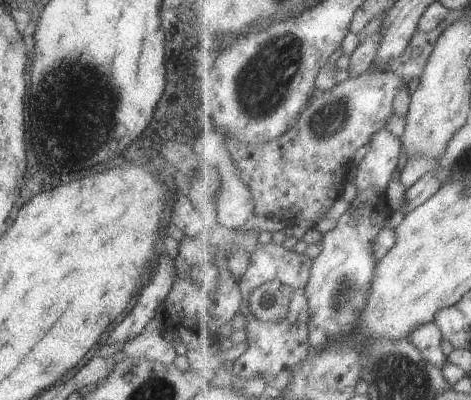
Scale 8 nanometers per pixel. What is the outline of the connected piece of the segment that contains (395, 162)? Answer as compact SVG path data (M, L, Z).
M381 130L370 142L368 153L359 165L357 186L364 191L377 187L384 195L394 172L399 166L404 142L401 137L390 130Z

